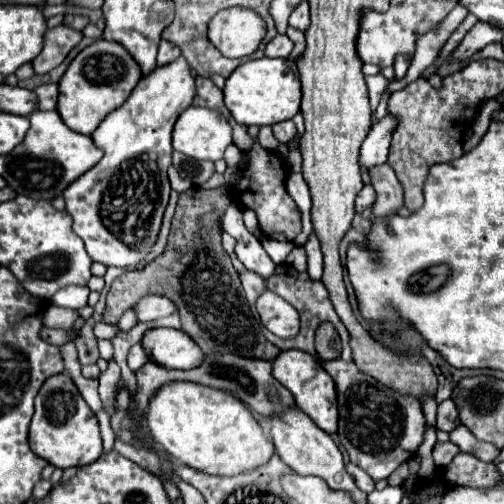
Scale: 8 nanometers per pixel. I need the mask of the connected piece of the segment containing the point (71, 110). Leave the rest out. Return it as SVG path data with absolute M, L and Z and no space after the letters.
M104 38L96 40L72 60L60 80L58 112L64 124L80 134L92 134L112 110L120 108L126 102L140 78L142 70L130 56L130 52L124 50L124 46L120 46L118 42L108 42Z

